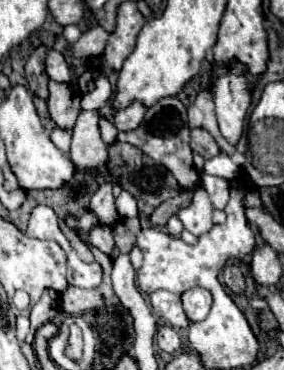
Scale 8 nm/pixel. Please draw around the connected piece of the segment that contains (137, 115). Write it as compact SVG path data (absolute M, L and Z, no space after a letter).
M131 103L127 109L123 109L115 115L113 125L119 131L133 131L143 121L143 115L145 115L145 107L141 103Z

